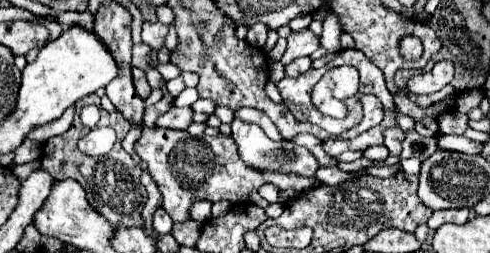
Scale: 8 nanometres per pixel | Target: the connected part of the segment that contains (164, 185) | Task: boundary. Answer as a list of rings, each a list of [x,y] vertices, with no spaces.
[[[143,127],[141,139],[135,143],[135,153],[147,163],[147,169],[157,183],[163,195],[163,209],[169,213],[173,223],[191,221],[191,205],[209,199],[221,201],[227,199],[231,203],[247,203],[249,195],[257,191],[265,183],[273,183],[279,189],[293,187],[295,191],[315,189],[319,187],[319,179],[315,177],[295,177],[295,175],[275,175],[275,173],[259,173],[249,169],[237,155],[237,145],[231,137],[217,135],[217,137],[191,137],[187,131],[171,131],[171,129],[147,129]]]

